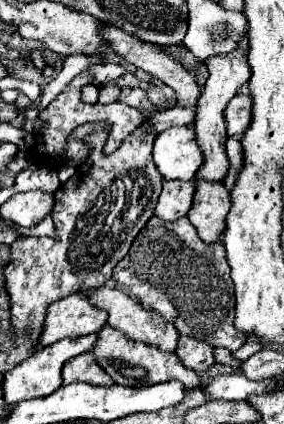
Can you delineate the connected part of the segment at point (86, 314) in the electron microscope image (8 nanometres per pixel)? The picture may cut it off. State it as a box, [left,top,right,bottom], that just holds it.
[39,293,107,347]

